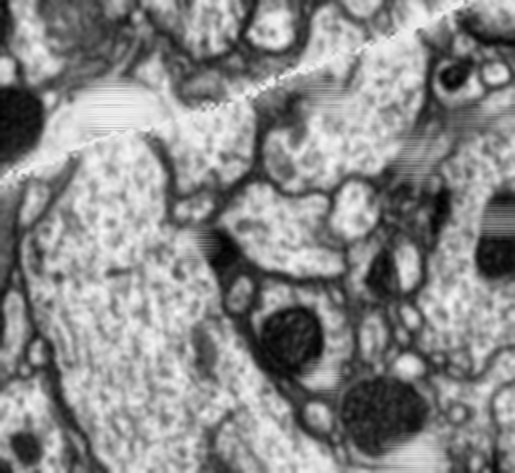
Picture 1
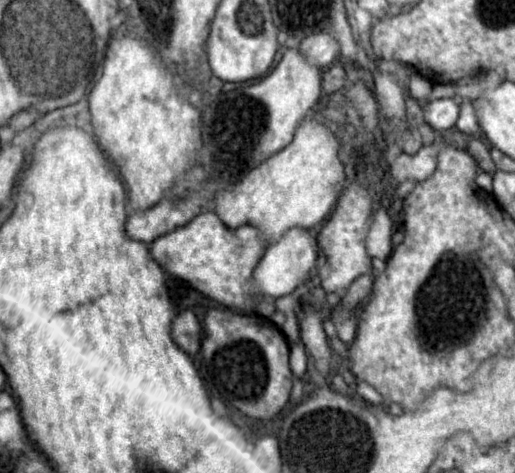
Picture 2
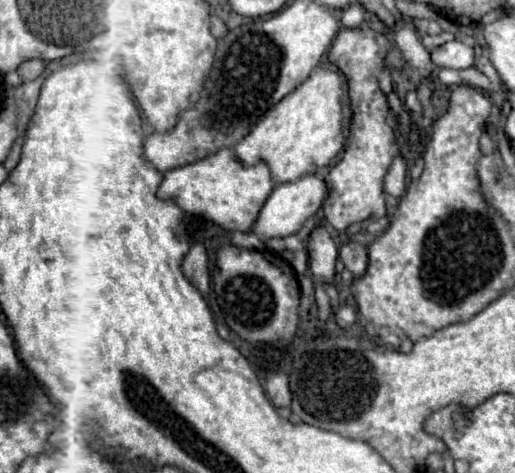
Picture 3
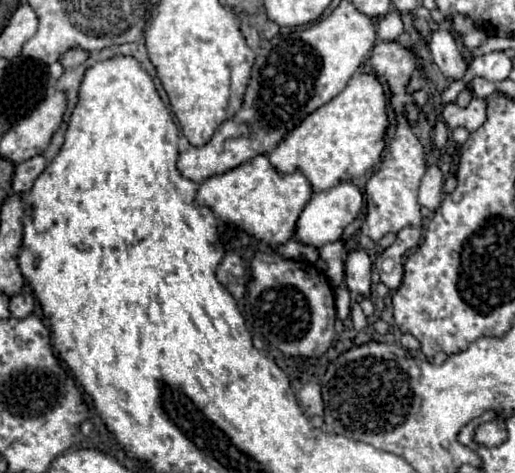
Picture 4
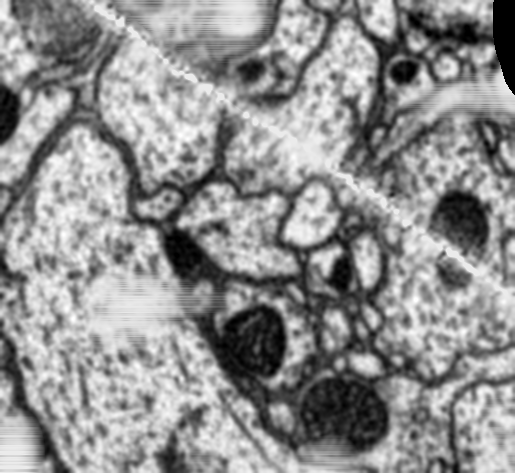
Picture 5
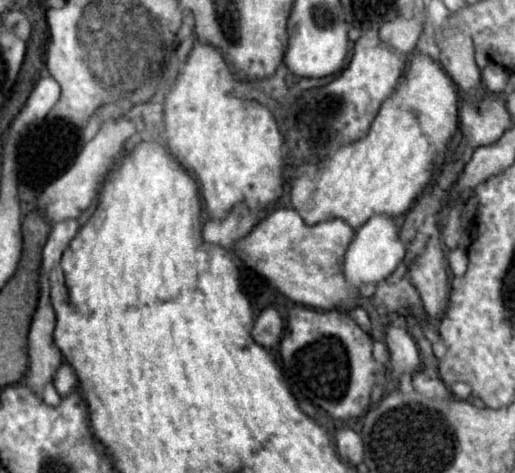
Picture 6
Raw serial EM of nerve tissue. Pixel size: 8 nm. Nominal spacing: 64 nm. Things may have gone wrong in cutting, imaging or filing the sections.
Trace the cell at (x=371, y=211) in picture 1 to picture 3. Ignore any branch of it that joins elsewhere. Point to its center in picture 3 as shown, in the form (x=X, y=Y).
(x=290, y=205)

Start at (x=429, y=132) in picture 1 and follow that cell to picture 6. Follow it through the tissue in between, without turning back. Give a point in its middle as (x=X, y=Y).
(x=484, y=118)

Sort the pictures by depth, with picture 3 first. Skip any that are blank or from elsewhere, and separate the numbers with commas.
3, 4, 2, 6, 5, 1

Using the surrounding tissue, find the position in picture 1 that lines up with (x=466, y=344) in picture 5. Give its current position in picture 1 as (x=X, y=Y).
(x=505, y=343)

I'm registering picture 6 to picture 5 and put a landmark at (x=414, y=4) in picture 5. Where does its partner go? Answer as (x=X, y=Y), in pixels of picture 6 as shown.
(x=491, y=40)

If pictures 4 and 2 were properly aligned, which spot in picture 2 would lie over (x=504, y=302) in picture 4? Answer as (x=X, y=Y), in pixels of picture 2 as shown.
(x=459, y=349)

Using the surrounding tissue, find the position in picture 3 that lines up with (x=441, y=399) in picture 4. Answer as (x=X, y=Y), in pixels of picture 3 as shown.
(x=407, y=387)

